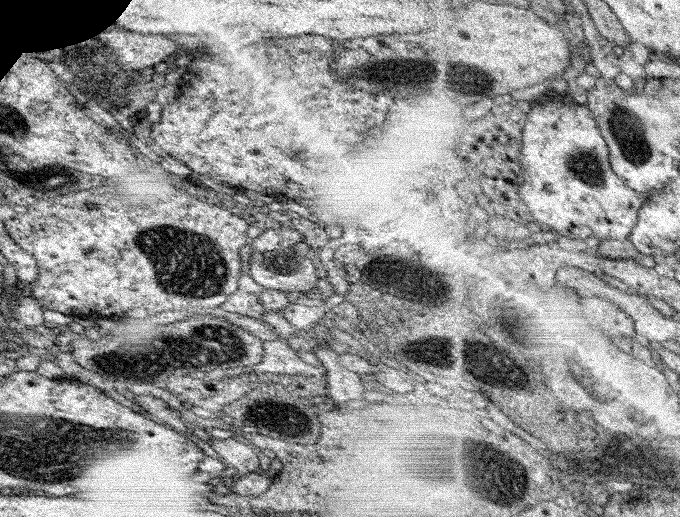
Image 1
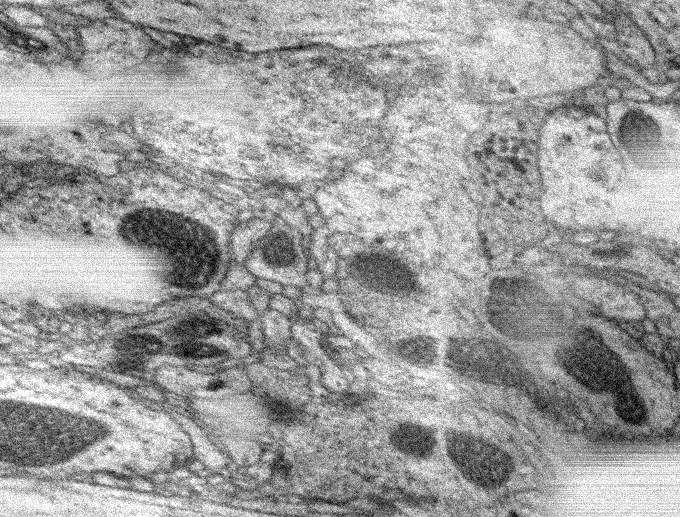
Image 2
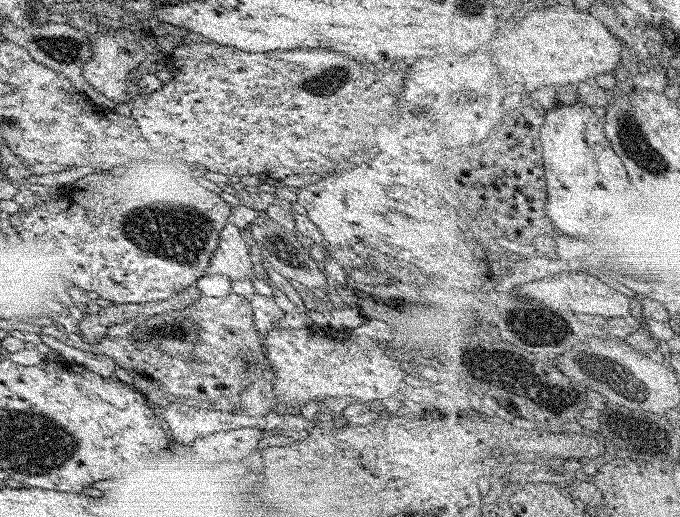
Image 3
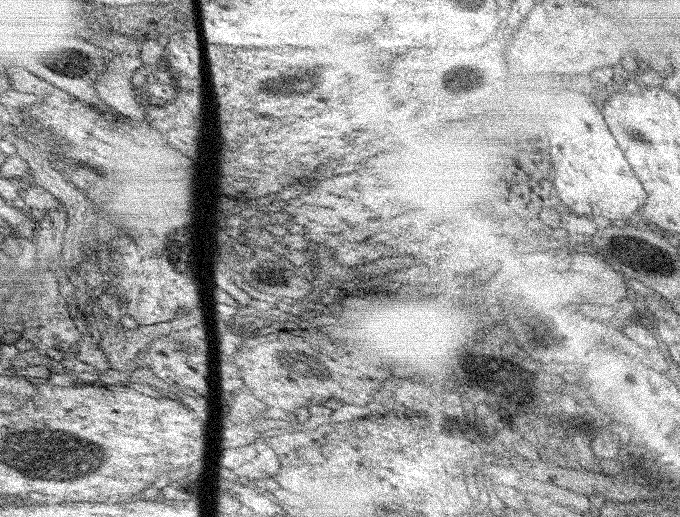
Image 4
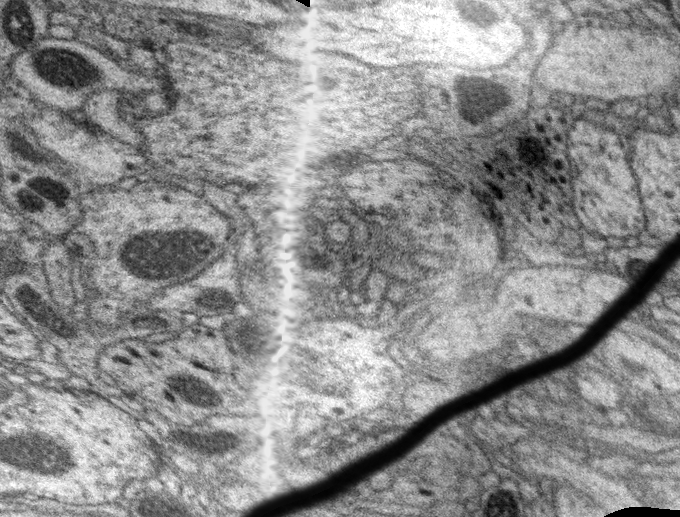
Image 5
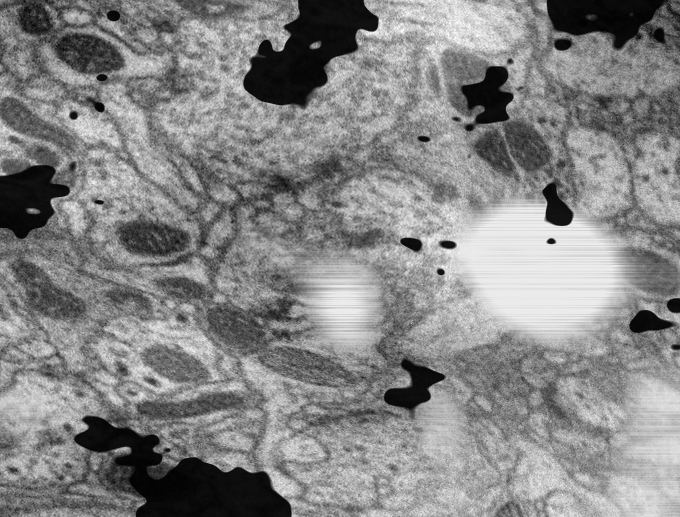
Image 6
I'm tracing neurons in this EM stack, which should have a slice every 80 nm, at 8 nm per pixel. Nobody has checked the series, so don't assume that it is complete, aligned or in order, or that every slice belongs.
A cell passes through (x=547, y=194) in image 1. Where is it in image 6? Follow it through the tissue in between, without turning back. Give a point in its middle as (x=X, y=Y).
(x=604, y=184)

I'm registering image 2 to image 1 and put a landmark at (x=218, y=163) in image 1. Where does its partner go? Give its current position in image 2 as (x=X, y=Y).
(x=206, y=152)

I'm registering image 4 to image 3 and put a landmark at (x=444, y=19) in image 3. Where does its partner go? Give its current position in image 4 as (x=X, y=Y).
(x=432, y=11)

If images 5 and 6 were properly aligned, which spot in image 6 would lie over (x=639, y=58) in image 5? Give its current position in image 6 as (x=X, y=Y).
(x=625, y=59)

